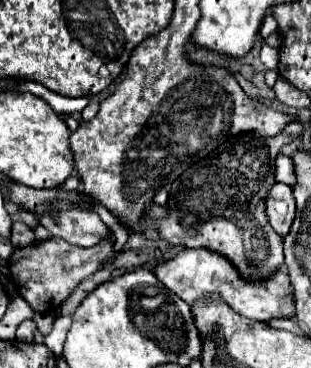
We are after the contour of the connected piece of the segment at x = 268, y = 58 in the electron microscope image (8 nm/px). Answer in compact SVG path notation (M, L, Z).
M262 44L262 48L260 48L260 60L262 60L262 64L266 68L276 70L276 66L278 66L278 48Z

